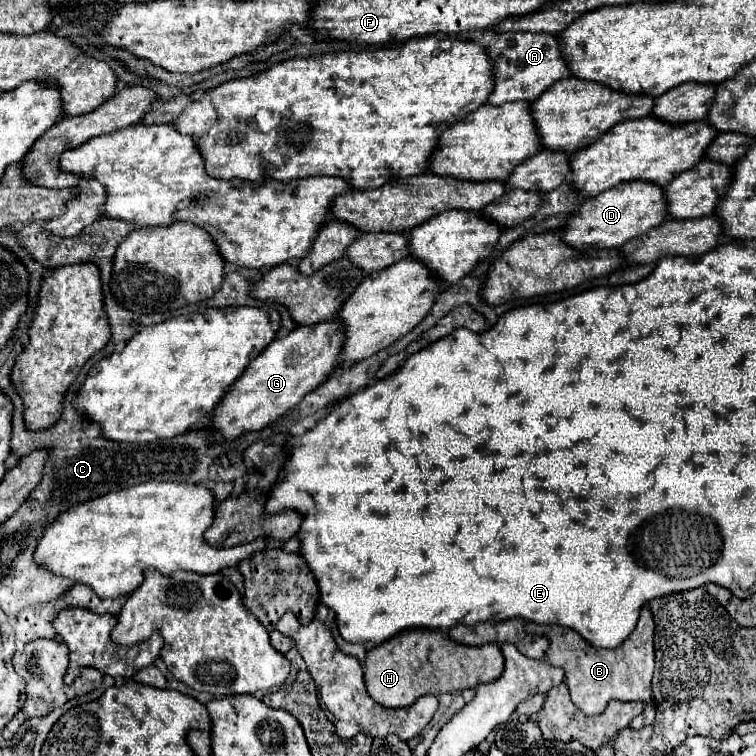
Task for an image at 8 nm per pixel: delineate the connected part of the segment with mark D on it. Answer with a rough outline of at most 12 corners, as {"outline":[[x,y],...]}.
{"outline":[[626,181],[586,199],[562,239],[622,247],[668,219],[664,189]]}

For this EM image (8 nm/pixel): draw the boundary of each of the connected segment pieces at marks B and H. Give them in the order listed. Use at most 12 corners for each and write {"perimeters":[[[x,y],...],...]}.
{"perimeters":[[[642,607],[618,649],[596,649],[574,629],[526,623],[550,641],[572,703],[598,715],[640,701],[654,721],[654,619]],[[410,629],[366,655],[368,695],[408,707],[504,671],[498,645]]]}

